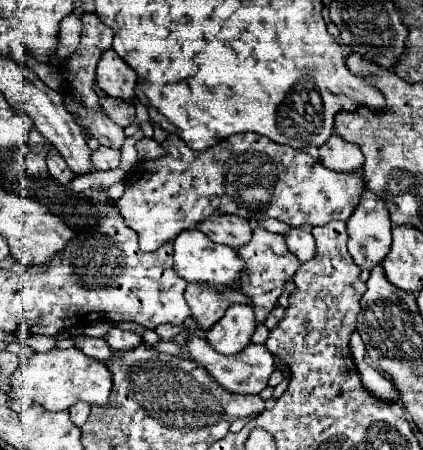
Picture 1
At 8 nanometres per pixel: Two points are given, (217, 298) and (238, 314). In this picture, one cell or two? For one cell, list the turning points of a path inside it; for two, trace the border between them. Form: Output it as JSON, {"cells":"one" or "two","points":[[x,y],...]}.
{"cells":"two","points":[[206,332],[223,317],[231,305],[235,303],[242,303],[242,305],[251,304]]}

